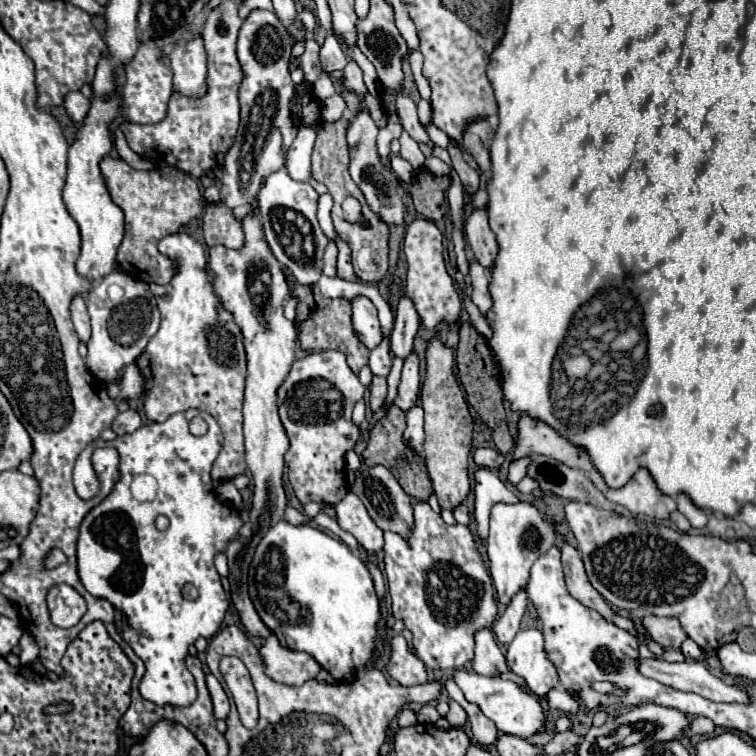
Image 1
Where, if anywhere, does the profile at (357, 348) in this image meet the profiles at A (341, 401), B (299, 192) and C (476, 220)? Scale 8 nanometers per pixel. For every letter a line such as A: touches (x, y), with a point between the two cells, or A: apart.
A: touches (341, 352)
B: touches (296, 280)
C: apart

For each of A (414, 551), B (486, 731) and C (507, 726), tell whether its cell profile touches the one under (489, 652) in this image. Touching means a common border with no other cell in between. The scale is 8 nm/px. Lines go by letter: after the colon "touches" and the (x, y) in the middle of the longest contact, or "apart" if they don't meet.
A: touches (474, 640)
B: apart
C: touches (484, 675)

